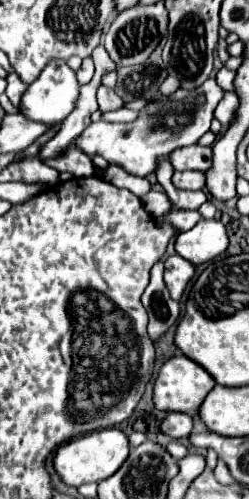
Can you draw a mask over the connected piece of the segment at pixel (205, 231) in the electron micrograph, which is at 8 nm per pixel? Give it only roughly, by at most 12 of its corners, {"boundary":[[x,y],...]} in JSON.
{"boundary":[[200,219],[176,253],[202,265],[228,247],[220,221]]}

